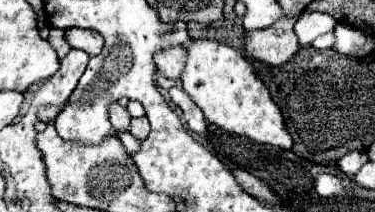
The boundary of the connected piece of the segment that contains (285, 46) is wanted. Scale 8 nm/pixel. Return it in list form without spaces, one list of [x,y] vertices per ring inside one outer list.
[[[285,18],[265,30],[253,30],[247,34],[247,56],[271,66],[283,66],[299,52],[299,40],[293,32],[295,18]]]

